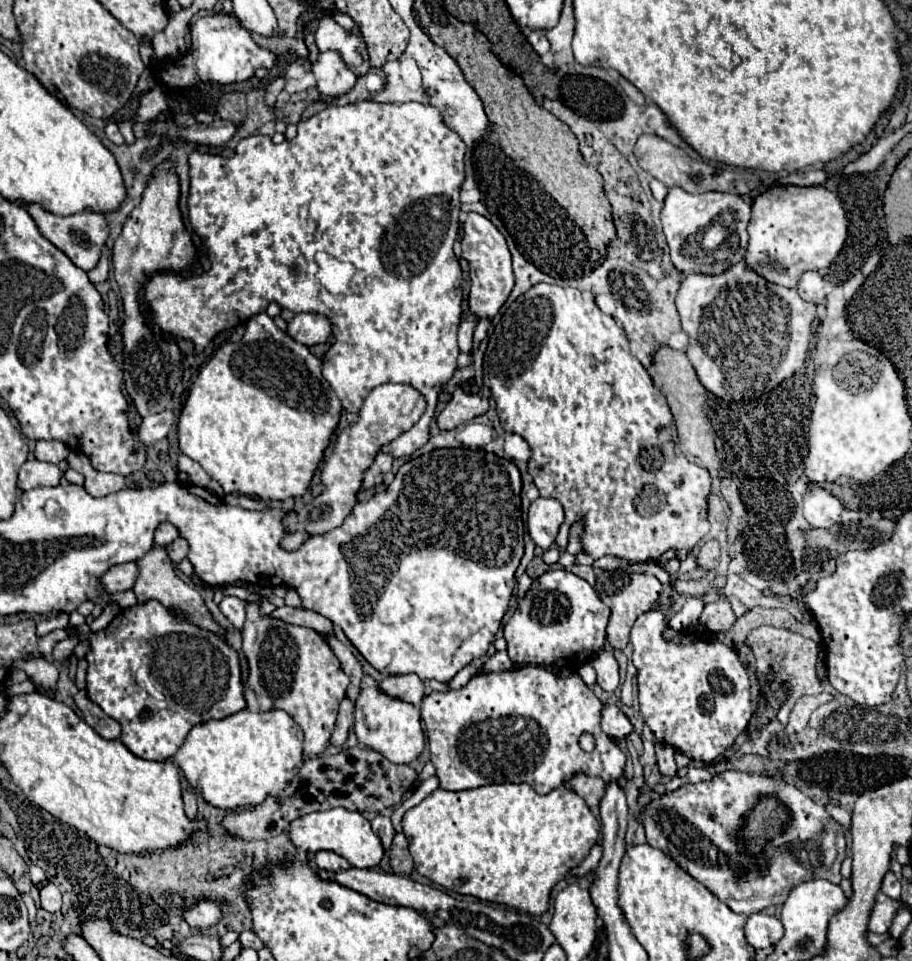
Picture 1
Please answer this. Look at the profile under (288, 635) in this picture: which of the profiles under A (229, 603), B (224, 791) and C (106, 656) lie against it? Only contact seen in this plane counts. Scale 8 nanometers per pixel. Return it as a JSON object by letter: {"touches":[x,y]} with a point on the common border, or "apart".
{"A":{"touches":[246,615]},"B":{"touches":[289,716]},"C":{"touches":[244,696]}}

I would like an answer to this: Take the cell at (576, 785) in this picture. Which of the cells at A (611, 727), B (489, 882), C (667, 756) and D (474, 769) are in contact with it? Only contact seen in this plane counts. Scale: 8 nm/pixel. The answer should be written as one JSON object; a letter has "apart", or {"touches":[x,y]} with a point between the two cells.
{"A":"apart","B":{"touches":[581,798]},"C":"apart","D":{"touches":[587,774]}}

